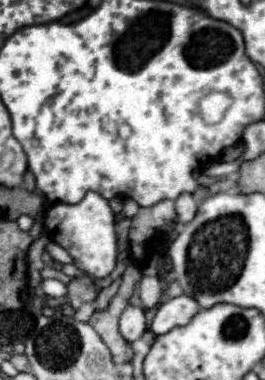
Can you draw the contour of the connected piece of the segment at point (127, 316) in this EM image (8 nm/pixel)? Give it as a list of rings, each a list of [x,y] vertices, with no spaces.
[[[126,307],[126,311],[120,317],[120,335],[132,343],[136,339],[140,339],[146,331],[146,313],[142,307]]]

